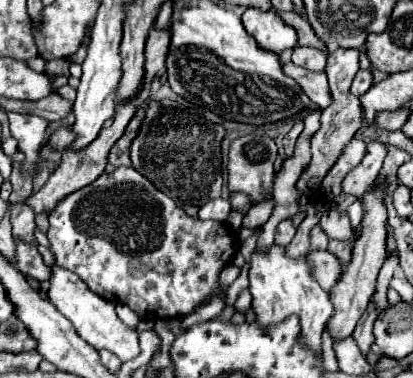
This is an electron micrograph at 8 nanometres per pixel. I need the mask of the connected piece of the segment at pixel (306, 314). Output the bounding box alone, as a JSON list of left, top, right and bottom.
[249,244,333,356]

